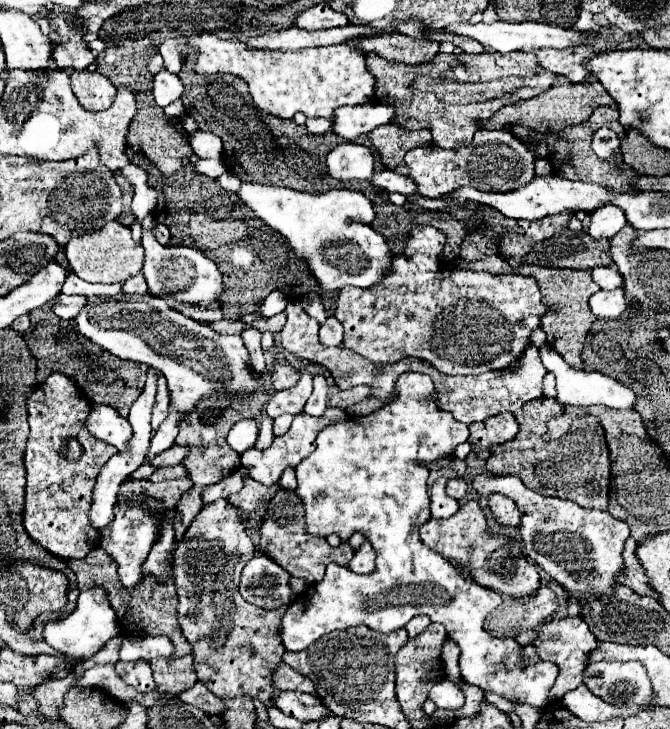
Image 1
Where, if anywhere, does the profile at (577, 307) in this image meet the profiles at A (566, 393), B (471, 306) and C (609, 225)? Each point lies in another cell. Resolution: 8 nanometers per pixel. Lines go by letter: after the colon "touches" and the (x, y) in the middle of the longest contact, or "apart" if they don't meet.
A: touches (562, 357)
B: touches (540, 293)
C: apart

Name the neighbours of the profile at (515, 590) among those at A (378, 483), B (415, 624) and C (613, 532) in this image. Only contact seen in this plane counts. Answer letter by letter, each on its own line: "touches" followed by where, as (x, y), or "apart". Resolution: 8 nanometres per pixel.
A: touches (436, 551)
B: apart
C: touches (534, 562)

